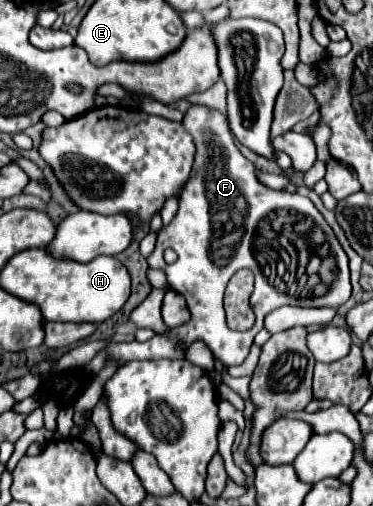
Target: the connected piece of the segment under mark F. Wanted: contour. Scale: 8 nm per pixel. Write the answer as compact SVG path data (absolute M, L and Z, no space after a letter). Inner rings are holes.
M189 105L183 127L197 147L193 171L185 191L179 195L179 211L169 225L161 227L155 251L149 255L147 263L149 267L167 273L171 289L185 297L191 319L145 343L131 341L109 345L89 363L89 375L97 375L109 357L117 359L119 365L133 359L185 359L187 349L195 341L203 341L213 353L213 359L221 361L223 367L241 365L249 355L253 337L263 329L265 315L277 307L337 309L351 297L347 255L333 229L307 197L273 191L257 181L253 163L247 161L235 145L227 115L205 105ZM263 237L267 241L263 241ZM259 241L263 241L263 245L275 241L279 247L275 247L277 251L259 251ZM167 249L177 253L177 261L165 261L163 253ZM243 267L255 273L250 305L257 319L249 331L231 331L225 325L223 291L233 273Z

